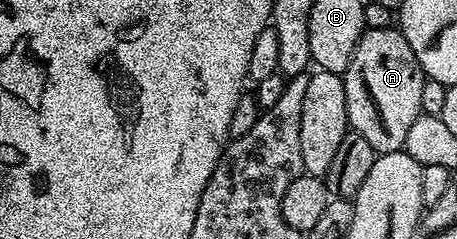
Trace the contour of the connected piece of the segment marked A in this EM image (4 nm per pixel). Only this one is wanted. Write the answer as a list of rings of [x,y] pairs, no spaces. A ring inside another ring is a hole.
[[[401,28],[366,29],[342,78],[348,103],[349,128],[372,143],[375,154],[396,153],[405,146],[408,130],[421,117],[420,95],[427,76],[408,47]]]

